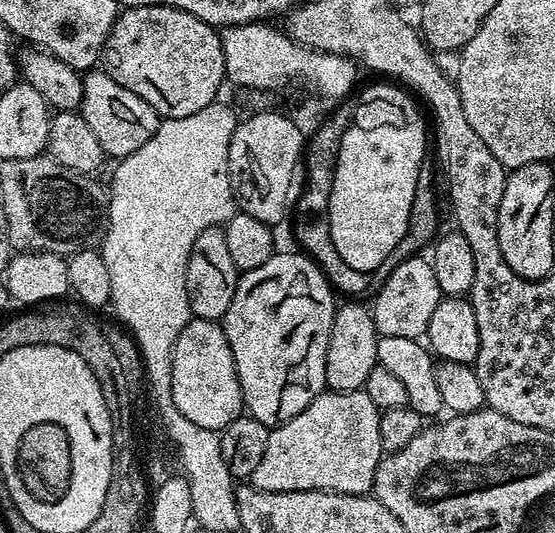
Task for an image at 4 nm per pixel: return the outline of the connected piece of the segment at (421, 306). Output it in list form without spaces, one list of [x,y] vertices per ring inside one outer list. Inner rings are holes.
[[[415,255],[397,262],[394,270],[386,277],[386,282],[378,289],[374,297],[372,312],[374,326],[379,337],[397,335],[400,339],[421,338],[428,327],[428,319],[432,319],[432,311],[442,301],[440,283],[436,283],[436,271],[425,256]]]

